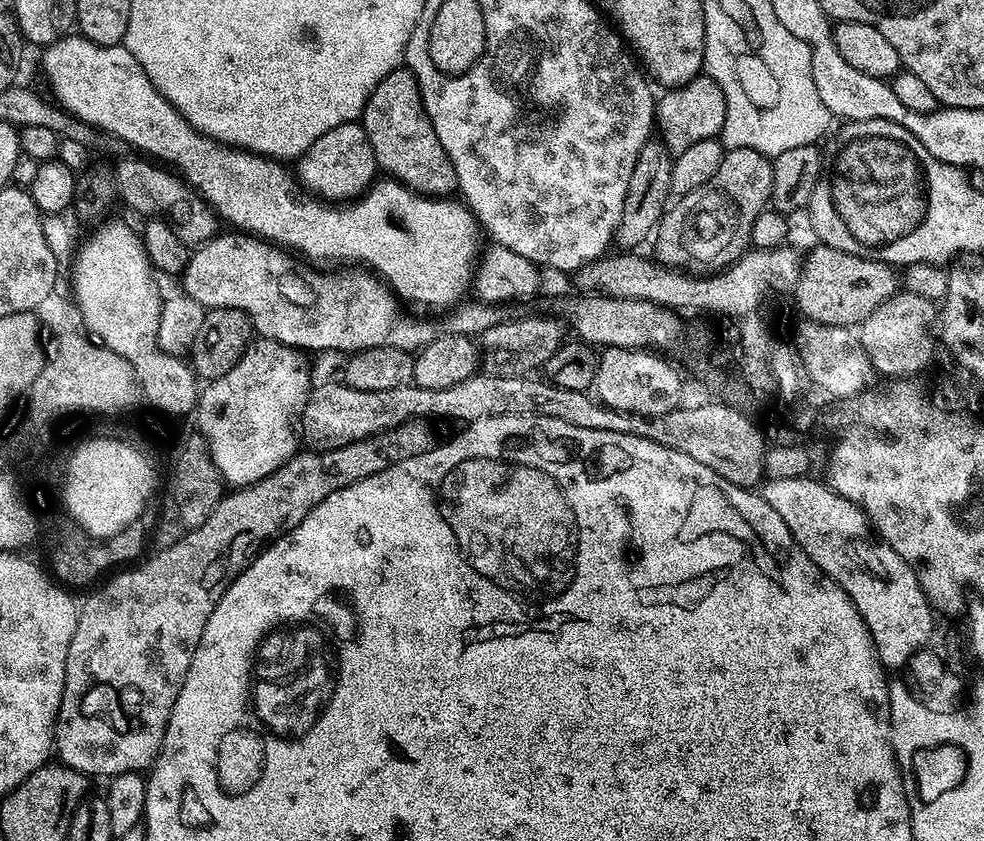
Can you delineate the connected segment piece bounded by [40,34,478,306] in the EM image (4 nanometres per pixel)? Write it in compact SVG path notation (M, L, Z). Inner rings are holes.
M69 34L47 45L43 52L40 64L52 87L51 99L56 104L93 129L117 136L127 145L134 144L168 158L173 164L171 167L211 204L221 221L229 220L233 229L259 236L277 246L287 246L292 250L300 248L299 255L304 258L328 258L371 266L397 295L422 304L455 305L463 297L460 295L464 288L466 292L469 287L472 268L470 258L472 247L476 244L478 225L475 216L463 203L455 204L452 198L421 196L419 192L411 192L404 184L391 178L377 179L362 198L342 212L336 209L339 207L314 198L303 200L297 181L290 172L288 174L284 170L285 165L281 161L229 148L227 144L209 140L203 133L195 132L181 118L180 111L152 85L146 70L138 66L138 58L134 58L128 48L118 44L107 48L90 42L85 36Z

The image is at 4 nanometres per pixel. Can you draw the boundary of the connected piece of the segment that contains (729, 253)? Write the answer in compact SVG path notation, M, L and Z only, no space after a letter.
M749 148L729 149L709 181L679 197L665 209L652 240L655 261L669 269L698 266L708 272L735 263L751 247L753 226L771 201L772 186L769 157Z

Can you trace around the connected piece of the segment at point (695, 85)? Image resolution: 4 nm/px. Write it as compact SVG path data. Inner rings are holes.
M701 74L679 88L673 88L663 94L664 97L656 100L654 128L657 133L661 132L659 135L662 137L662 143L673 157L694 146L694 142L719 137L726 122L726 98L714 78Z

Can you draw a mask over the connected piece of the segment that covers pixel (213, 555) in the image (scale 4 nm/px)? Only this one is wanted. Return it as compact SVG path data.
M424 418L407 420L406 423L399 424L396 428L388 428L384 432L378 433L377 436L367 436L358 442L350 442L350 446L338 446L334 450L326 450L325 452L319 450L297 451L295 456L291 456L282 467L274 470L266 478L221 496L218 506L214 506L210 518L206 518L206 522L202 522L202 526L187 529L184 537L178 542L174 542L174 546L159 549L155 553L157 556L150 557L148 561L145 559L143 562L116 574L121 574L121 576L113 575L111 577L113 580L105 588L98 589L85 604L81 603L78 608L74 638L70 638L70 650L66 654L66 678L62 690L60 713L56 716L54 729L54 752L59 763L63 764L65 768L78 770L83 776L89 778L95 778L95 776L111 778L123 772L143 773L145 770L151 769L152 765L156 763L156 757L160 755L160 747L164 741L166 726L170 722L170 714L174 710L174 702L178 702L178 690L182 690L182 682L186 682L186 670L190 670L190 658L194 658L194 650L198 650L198 642L202 642L202 630L206 630L206 622L210 622L210 614L214 614L214 606L218 606L222 594L226 594L226 590L240 577L241 572L273 540L278 540L285 532L294 530L294 526L298 526L302 522L302 518L306 518L306 514L310 514L310 510L314 510L314 506L318 506L318 502L322 502L322 498L330 498L330 494L334 494L334 490L354 486L354 482L361 483L362 478L370 478L370 474L383 474L389 464L397 464L406 458L426 454L434 446L432 428L427 423L429 421Z

